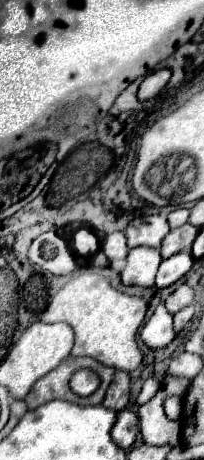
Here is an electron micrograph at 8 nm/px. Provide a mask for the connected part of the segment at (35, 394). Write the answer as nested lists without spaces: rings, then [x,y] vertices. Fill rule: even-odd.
[[[68,356],[56,370],[52,370],[50,374],[46,374],[44,378],[40,378],[30,394],[26,396],[26,404],[28,404],[28,410],[34,410],[50,400],[68,400],[68,402],[74,402],[74,404],[82,404],[82,406],[96,406],[96,404],[102,404],[104,400],[104,394],[106,394],[106,388],[108,384],[112,382],[112,376],[114,376],[114,368],[108,368],[104,364],[100,364],[98,360],[94,358],[74,358],[74,356]],[[80,368],[88,368],[88,370],[94,370],[98,376],[100,376],[100,388],[88,396],[88,398],[80,398],[76,396],[70,386],[68,386],[68,380],[70,376],[80,370]]]

